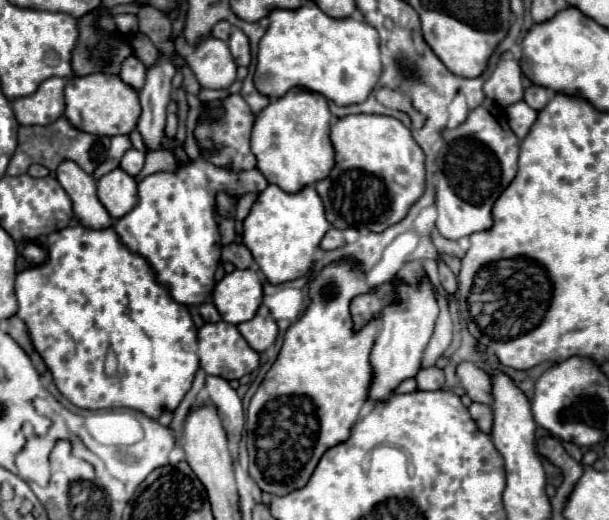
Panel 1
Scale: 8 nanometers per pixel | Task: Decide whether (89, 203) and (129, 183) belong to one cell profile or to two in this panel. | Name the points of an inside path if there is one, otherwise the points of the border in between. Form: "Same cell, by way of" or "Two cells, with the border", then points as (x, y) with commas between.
Two cells, with the border (96, 179), (97, 196), (99, 197), (101, 204), (105, 206), (107, 212), (109, 212), (109, 214), (111, 215), (113, 222)

